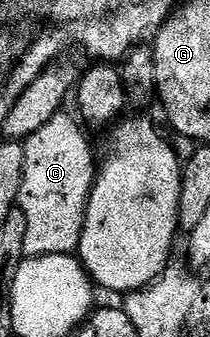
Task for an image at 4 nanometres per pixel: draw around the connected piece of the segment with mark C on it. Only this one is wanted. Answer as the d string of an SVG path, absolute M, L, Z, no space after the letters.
M67 112L56 114L24 142L24 172L18 209L27 217L24 254L28 258L70 254L79 247L85 227L86 204L99 172L97 159L80 121Z

